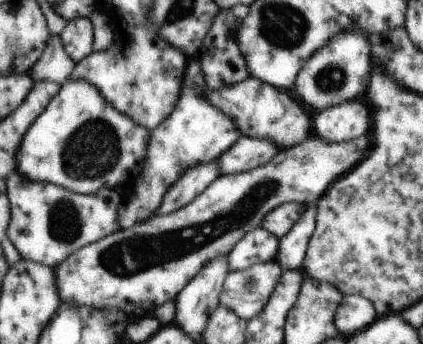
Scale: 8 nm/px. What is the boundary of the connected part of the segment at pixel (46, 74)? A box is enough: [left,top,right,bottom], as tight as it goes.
[30,35,77,85]

